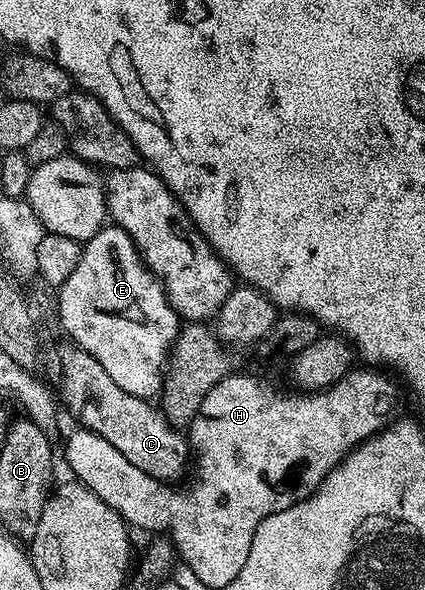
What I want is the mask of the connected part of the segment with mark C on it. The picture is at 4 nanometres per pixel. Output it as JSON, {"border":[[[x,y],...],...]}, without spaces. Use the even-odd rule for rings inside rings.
{"border":[[[70,346],[59,352],[59,388],[57,396],[62,407],[71,411],[78,427],[95,432],[109,446],[121,450],[137,470],[145,470],[158,480],[179,482],[184,479],[183,471],[189,468],[189,440],[175,425],[170,424],[151,400],[129,394],[105,374],[105,366],[97,362],[84,348]]]}

